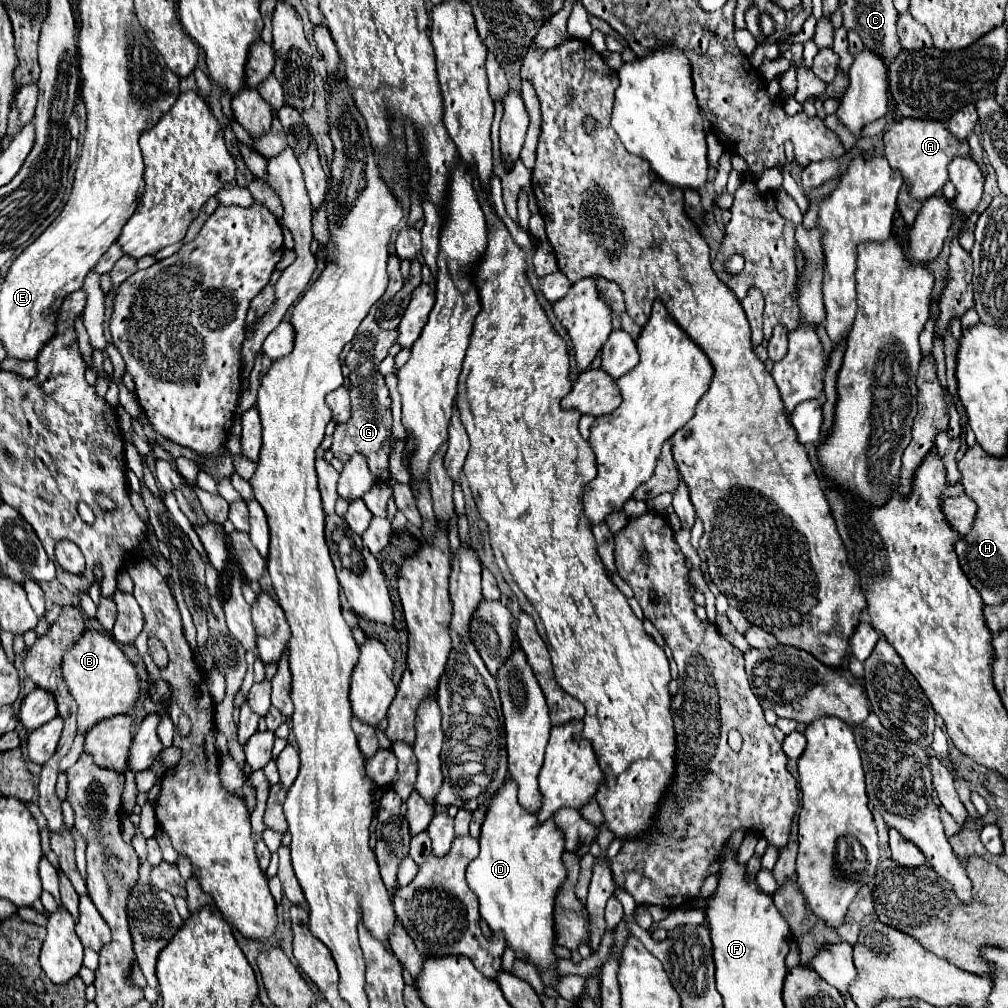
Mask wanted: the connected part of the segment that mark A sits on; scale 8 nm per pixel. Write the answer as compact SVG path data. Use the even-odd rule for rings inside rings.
M898 119L884 131L884 155L892 169L898 169L910 183L910 195L924 201L942 191L948 181L948 163L956 155L970 155L966 141L956 139L942 123L930 119Z

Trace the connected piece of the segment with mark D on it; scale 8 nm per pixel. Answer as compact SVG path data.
M508 777L490 799L482 829L480 853L466 869L466 881L480 899L480 915L492 931L504 931L506 941L518 953L518 959L528 955L528 961L542 971L544 985L554 985L560 975L550 967L558 957L552 953L554 943L554 897L564 883L566 869L562 863L564 835L554 819L538 823L534 813L528 813L516 797L516 781Z

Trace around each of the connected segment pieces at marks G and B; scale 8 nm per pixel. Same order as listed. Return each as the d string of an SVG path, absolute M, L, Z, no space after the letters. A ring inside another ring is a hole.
M374 311L366 315L356 331L356 343L346 355L346 365L350 367L350 399L352 417L344 425L336 425L332 453L336 459L346 463L354 453L362 453L376 481L388 481L388 443L392 433L392 413L390 413L390 393L384 385L384 377L378 371L380 361L388 355L388 349L396 343L396 331L384 331L374 321Z
M86 629L82 637L72 645L72 649L64 653L62 677L74 701L78 703L78 735L66 757L60 761L60 771L68 771L84 753L86 733L98 721L108 717L108 701L136 701L140 691L140 681L136 677L134 665L122 653L118 643L106 631L96 631L96 629Z

